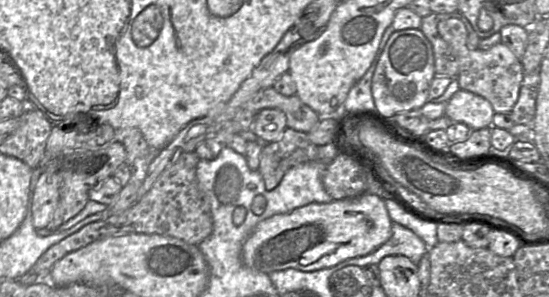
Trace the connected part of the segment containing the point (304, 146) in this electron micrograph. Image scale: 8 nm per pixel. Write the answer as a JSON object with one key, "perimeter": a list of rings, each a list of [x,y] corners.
{"perimeter":[[[288,127],[276,141],[263,144],[258,171],[263,177],[266,189],[274,189],[290,168],[308,161],[317,160],[317,149],[318,146],[309,140],[308,133],[296,131]]]}

